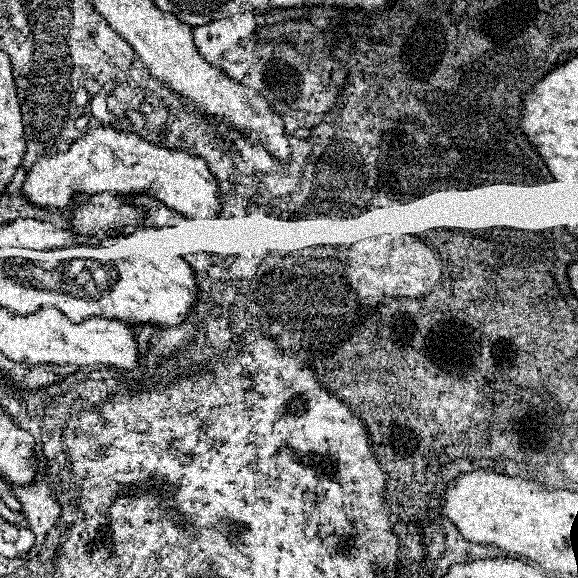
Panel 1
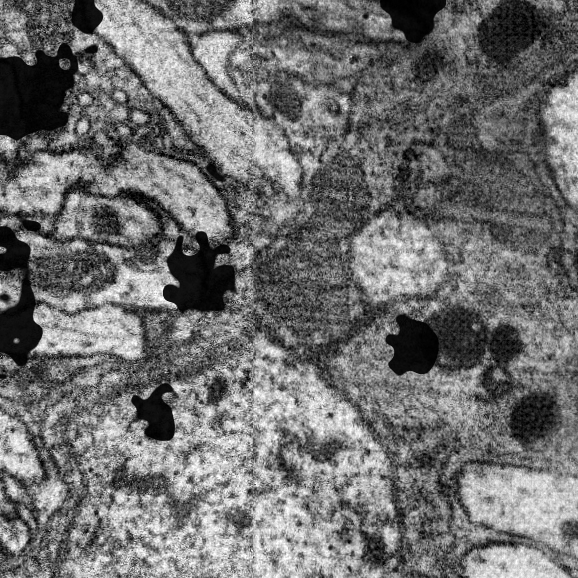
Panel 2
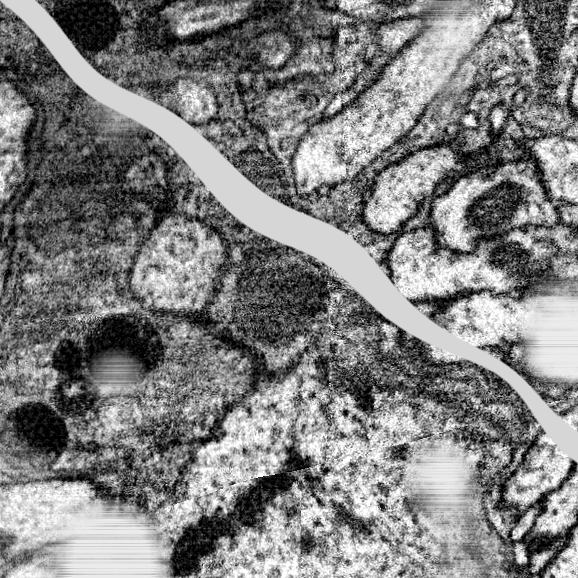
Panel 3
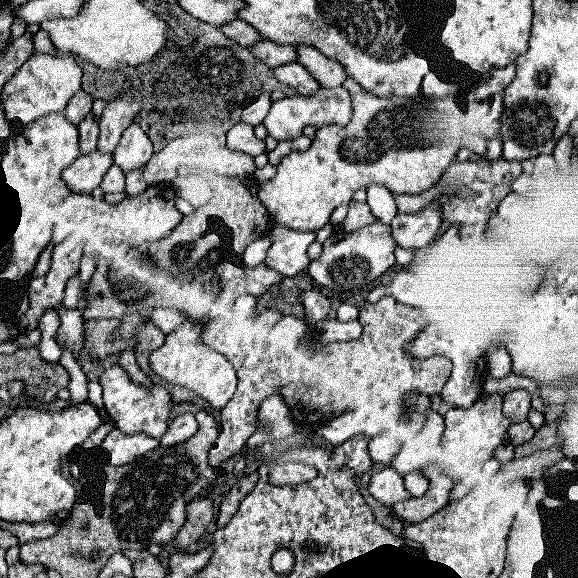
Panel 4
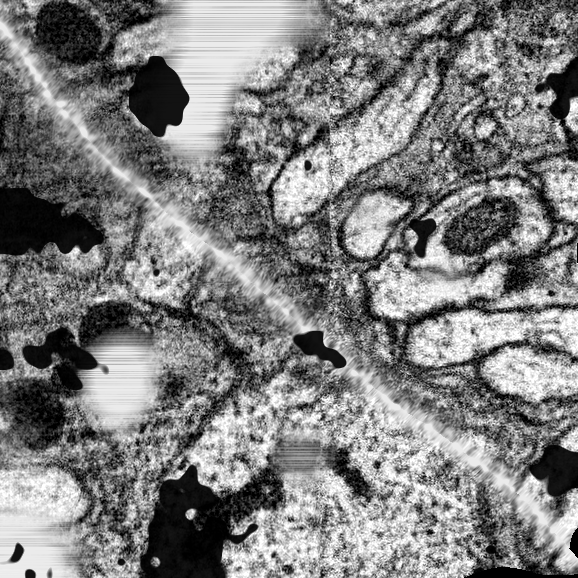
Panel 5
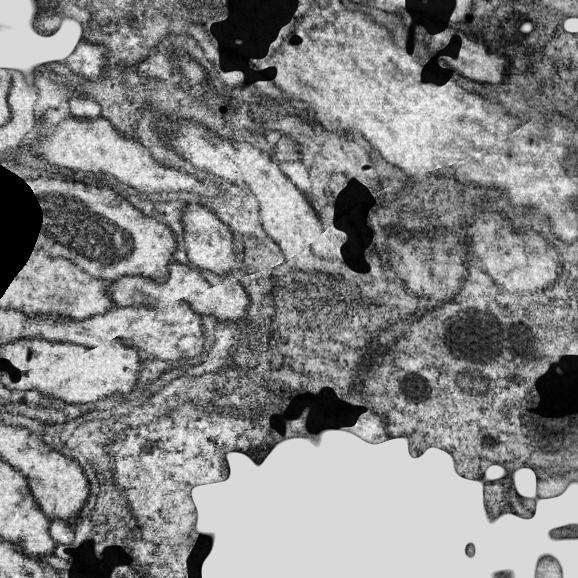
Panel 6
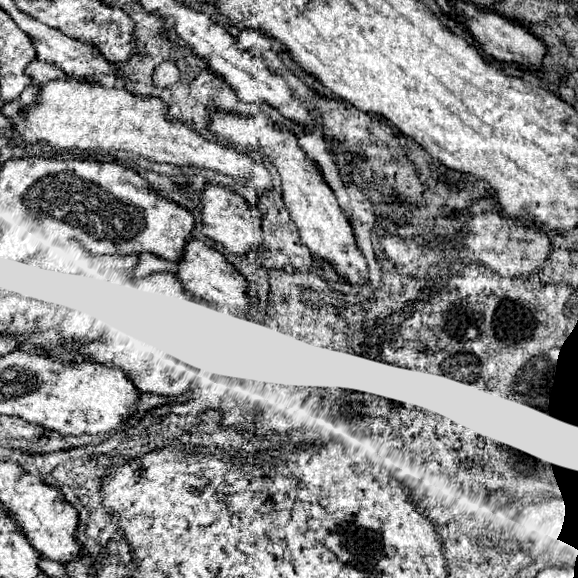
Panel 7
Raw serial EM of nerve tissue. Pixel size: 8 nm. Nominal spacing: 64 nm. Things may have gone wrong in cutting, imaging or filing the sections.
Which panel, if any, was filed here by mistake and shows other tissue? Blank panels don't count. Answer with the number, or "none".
4

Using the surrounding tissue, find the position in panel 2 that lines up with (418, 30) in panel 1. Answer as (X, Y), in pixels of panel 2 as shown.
(420, 48)

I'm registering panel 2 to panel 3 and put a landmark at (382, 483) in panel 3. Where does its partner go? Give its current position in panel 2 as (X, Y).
(170, 463)

